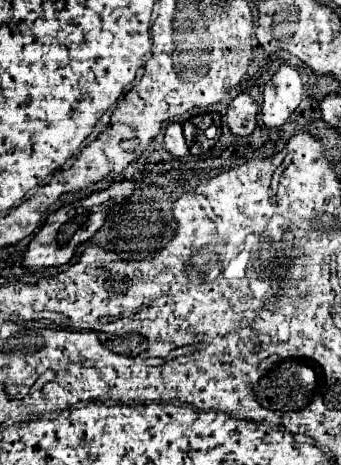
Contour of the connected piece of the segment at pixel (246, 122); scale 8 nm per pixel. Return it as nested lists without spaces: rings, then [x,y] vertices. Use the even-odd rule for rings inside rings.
[[[239,94],[227,110],[227,124],[231,134],[249,136],[257,126],[257,104],[249,94]]]

